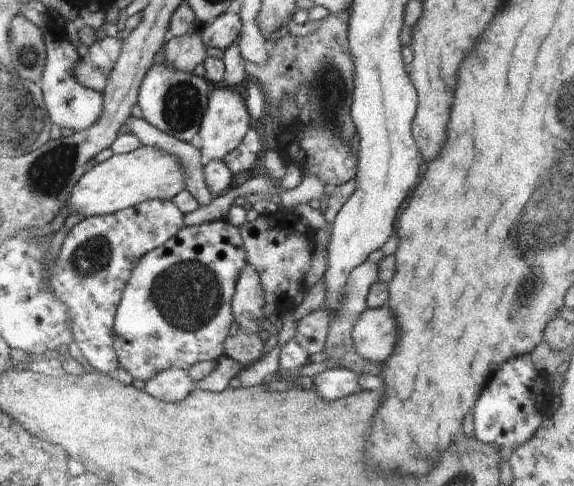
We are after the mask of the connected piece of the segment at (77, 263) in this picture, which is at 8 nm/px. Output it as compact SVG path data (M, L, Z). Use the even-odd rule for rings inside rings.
M151 199L116 213L84 216L66 235L50 285L54 285L54 293L70 309L73 339L96 372L114 375L119 368L112 349L113 325L131 271L142 256L164 245L185 226L184 215L172 200Z

